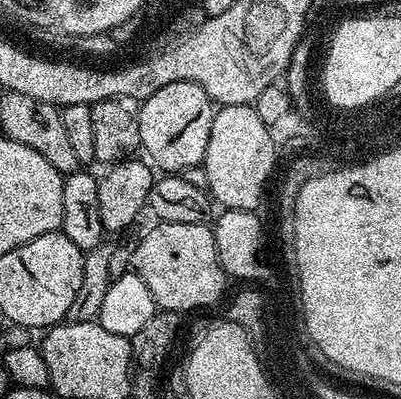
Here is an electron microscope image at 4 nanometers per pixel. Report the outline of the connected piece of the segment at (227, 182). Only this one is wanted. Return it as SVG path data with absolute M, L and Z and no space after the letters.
M247 103L218 106L213 112L211 137L207 141L207 153L203 164L207 173L208 194L216 202L218 199L222 208L231 211L257 211L263 203L260 188L265 180L265 171L269 171L271 165L279 162L277 150L278 144L273 141L268 125L259 118L256 106Z

